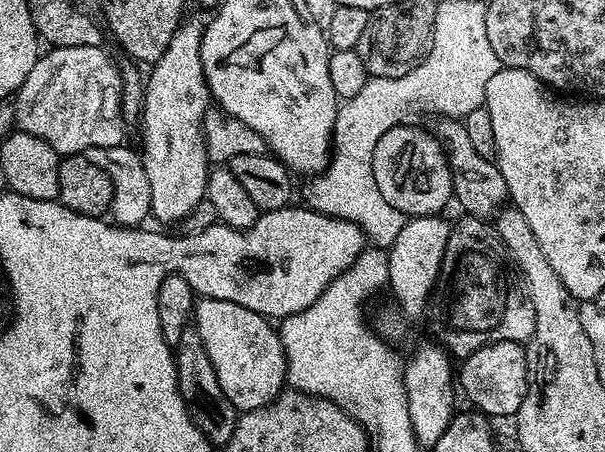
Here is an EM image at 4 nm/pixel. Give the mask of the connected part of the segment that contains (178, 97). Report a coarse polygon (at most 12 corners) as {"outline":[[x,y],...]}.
{"outline":[[183,19],[149,69],[140,155],[150,216],[206,198],[212,106],[203,21]]}

